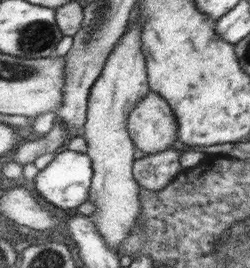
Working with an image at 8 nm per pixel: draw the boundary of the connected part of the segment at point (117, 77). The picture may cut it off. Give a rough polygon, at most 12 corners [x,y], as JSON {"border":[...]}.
{"border":[[132,22],[90,89],[80,132],[89,216],[112,251],[138,216],[128,117],[149,92]]}

